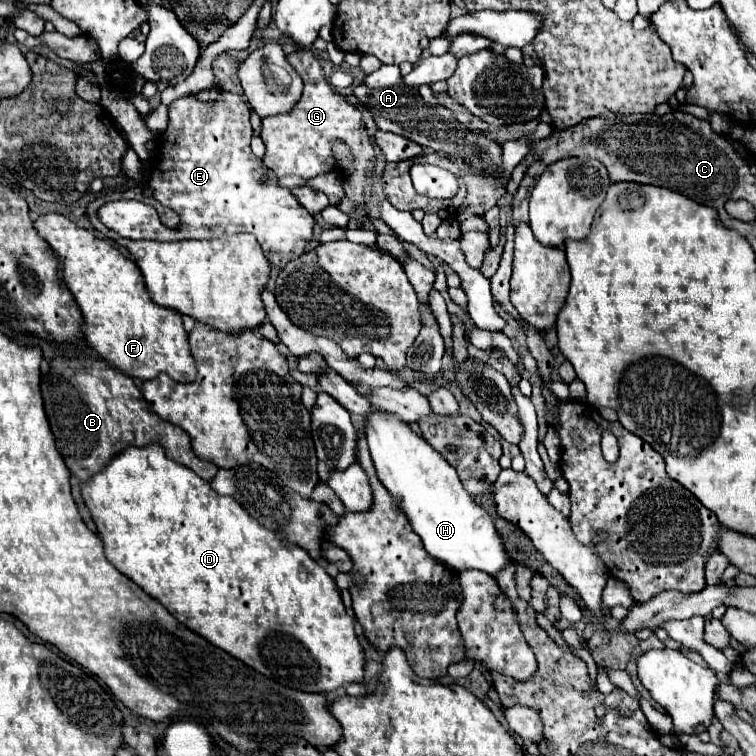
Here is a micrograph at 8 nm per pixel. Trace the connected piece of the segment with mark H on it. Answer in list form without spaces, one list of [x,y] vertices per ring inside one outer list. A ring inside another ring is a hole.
[[[376,412],[366,420],[364,432],[380,482],[394,498],[396,508],[408,516],[424,550],[454,572],[474,568],[496,578],[510,564],[510,558],[494,520],[466,492],[458,472],[400,418]]]

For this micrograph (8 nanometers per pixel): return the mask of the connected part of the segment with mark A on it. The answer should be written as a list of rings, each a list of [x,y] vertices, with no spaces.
[[[380,66],[376,72],[368,74],[360,86],[356,86],[354,96],[366,110],[372,114],[376,126],[380,130],[388,130],[394,134],[400,134],[428,150],[434,150],[438,154],[454,154],[474,168],[480,170],[494,170],[500,164],[502,148],[496,142],[490,142],[486,138],[478,138],[474,132],[470,132],[466,126],[462,126],[454,114],[444,106],[430,106],[422,100],[418,94],[418,88],[410,88],[402,82],[402,74],[398,66]]]

